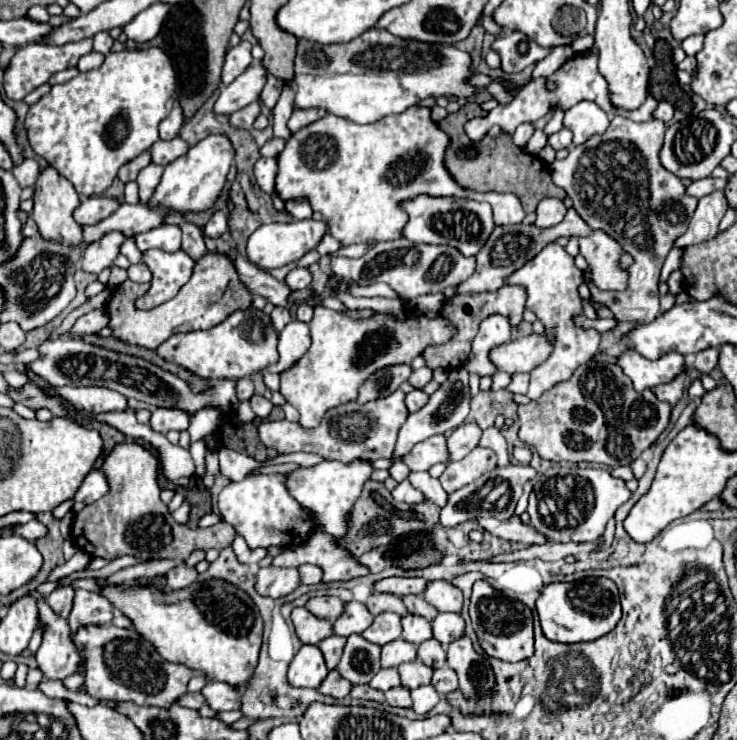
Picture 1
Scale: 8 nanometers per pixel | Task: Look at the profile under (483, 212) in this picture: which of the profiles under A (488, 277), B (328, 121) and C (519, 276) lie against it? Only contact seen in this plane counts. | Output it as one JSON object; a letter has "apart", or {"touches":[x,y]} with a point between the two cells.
{"A":{"touches":[486,241]},"B":{"touches":[442,196]},"C":"apart"}

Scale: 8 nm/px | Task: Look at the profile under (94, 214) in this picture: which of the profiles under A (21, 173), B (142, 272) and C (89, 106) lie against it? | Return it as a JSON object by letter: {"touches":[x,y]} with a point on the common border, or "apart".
{"A":"apart","B":"apart","C":{"touches":[91,195]}}

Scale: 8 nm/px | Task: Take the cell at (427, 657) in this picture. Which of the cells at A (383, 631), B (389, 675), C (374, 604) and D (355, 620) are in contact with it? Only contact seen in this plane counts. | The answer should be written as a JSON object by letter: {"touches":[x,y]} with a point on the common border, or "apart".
{"A":"apart","B":"apart","C":"apart","D":"apart"}

